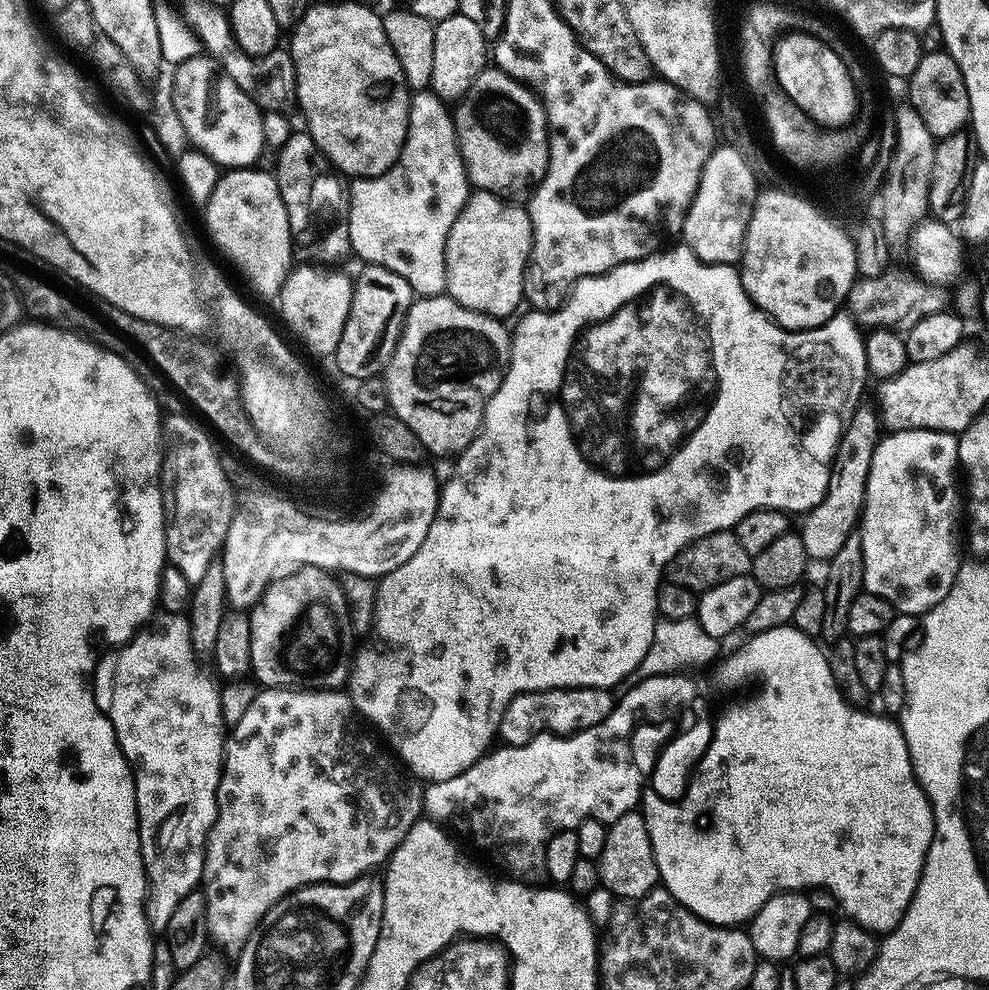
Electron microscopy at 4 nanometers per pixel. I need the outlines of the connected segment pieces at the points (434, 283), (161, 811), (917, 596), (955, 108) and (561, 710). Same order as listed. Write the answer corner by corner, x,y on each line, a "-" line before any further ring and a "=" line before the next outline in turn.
431,90
413,91
408,106
408,137
404,140
400,157
390,170
380,176
351,181
348,221
352,252
360,255
368,264
377,264
406,278
417,297
441,295
446,288
444,251
450,226
454,226
469,195
468,174
464,171
464,159
460,157
456,122
449,105
=
165,611
163,615
144,624
117,651
120,653
112,668
112,701
106,704
106,715
112,721
116,741
128,759
136,783
136,813
146,881
144,917
152,930
165,928
174,914
174,906
186,894
197,891
201,883
204,849
208,846
208,831
216,820
216,792
220,789
226,751
220,688
212,681
213,673
200,665
188,617
179,611
=
919,428
909,432
894,432
885,435
877,443
874,450
874,458
870,462
870,474
868,475
868,489
864,499
864,514
862,517
862,531
859,533
860,541
864,547
864,587
863,591
870,594
878,594
886,598
896,607
897,613
919,617
921,614
931,613
932,608
946,594
950,594
950,586
956,584
956,577
960,575
960,548
962,552
962,540
956,537
956,531
961,531
962,520
956,517
956,472
958,476
958,461
960,459
960,446
957,437
951,432
936,432
=
946,51
924,52
921,55
914,74
906,81
908,87
907,103
926,122
926,130
934,138
953,136
961,131
970,120
970,98
966,90
966,82
962,78
962,70
958,70
958,62
=
547,688
541,692
524,692
510,702
500,723
499,739
513,748
523,748
535,736
566,736
585,732
603,724
616,707
617,697
607,688

